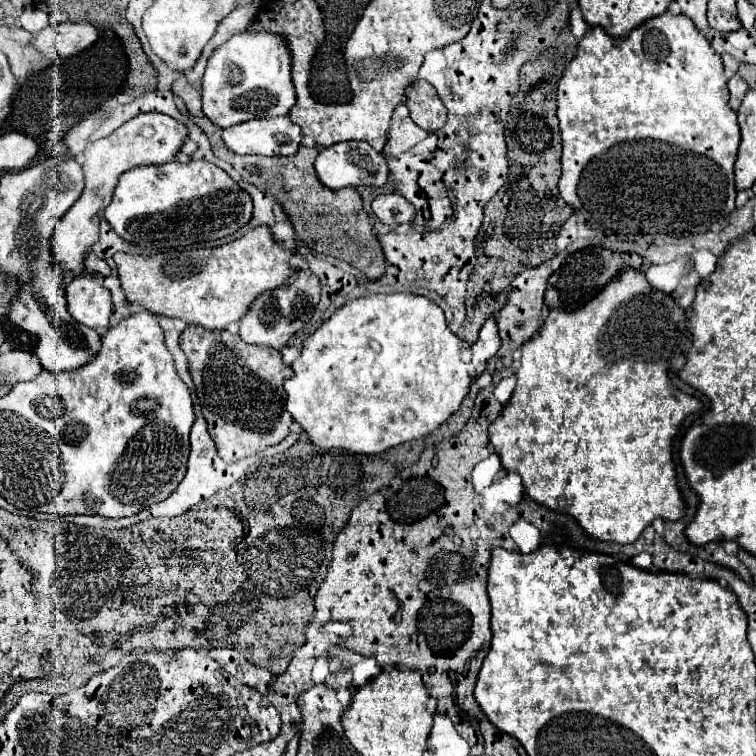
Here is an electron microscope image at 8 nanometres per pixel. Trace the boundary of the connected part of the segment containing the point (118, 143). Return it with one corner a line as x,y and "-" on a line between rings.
149,112
139,114
125,122
121,128
117,128
107,138
101,138
93,144
89,144
85,156
83,156
83,172
85,172
85,190
79,196
79,200
71,206
71,210
59,220
53,236
53,258
55,266
61,272
63,286
71,282
71,278
79,276
85,270
85,258
91,246
99,240
99,220
103,216
103,210
109,206
113,198
113,190
119,182
119,176
131,168
137,166
149,166
149,164
167,164
175,158
179,152
183,140
187,136
187,128
165,114

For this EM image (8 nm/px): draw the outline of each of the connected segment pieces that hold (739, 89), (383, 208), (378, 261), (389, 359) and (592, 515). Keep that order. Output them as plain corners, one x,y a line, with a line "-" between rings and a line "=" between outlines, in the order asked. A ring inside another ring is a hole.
735,74
735,76
731,76
731,80
727,82
727,86
729,86
729,106
733,108
733,110
737,110
739,106
741,106
741,100
743,100
743,96
745,96
745,92
749,90
747,88
747,82
739,76
739,74
=
399,192
377,196
373,200
373,212
383,224
389,224
389,226
411,222
415,218
413,206
=
193,118
197,126
207,134
213,154
225,162
229,162
245,182
257,186
259,190
271,194
277,198
277,202
283,206
285,214
289,216
297,238
311,250
315,252
325,252
333,258
339,258
353,268
361,270
371,282
379,280
385,274
387,262
383,248
379,240
373,236
373,226
363,210
361,196
355,188
343,188
343,190
331,190
323,186
315,174
313,162
319,154
317,148
307,148
301,146
297,154
289,158
267,158
267,156
239,156
227,150
223,138
221,138
221,128
215,126
209,120
203,118
=
367,294
363,298
357,298
357,300
351,300
347,302
343,308
339,308
329,320
323,322
323,326
311,334
305,342
303,342
303,352
301,356
293,362
293,370
295,370
295,376
291,380
285,380
283,388
285,388
285,394
287,394
287,410
291,412
293,420
297,420
301,424
301,428
307,432
309,440
323,448
323,450
329,450
329,448
343,448
343,450
349,450
349,452
355,452
355,454
379,454
379,452
385,452
387,448
391,446
397,446
397,444
403,444
403,442
409,442
409,440
417,440
429,432
433,432
435,428
439,428
453,412
459,410
463,398
467,396
469,392
469,386
471,382
479,376
479,370
481,366
491,358
495,356
495,352
499,350
499,334
497,334
497,324
495,324
495,318
489,318
487,324
481,328
479,332
479,340
475,344
469,344
469,342
463,342
461,338
457,338
449,326
447,326
447,320
443,316
443,310
429,298
425,296
415,296
415,294
=
623,268
619,278
615,282
609,282
609,286
605,286
583,308
573,310
573,312
551,310
541,332
535,338
531,338
529,342
525,342
521,348
521,360
519,360
521,364
515,372
517,386
513,390
509,404
501,410
497,420
489,426
489,442
495,448
503,468
507,472
517,472
523,478
523,492
531,500
535,500
537,504
547,506
551,510
573,516
589,538
595,538
601,542
631,544
631,542
635,542
635,538
639,538
643,528
649,526
655,518
675,522
675,520
683,518
683,514
685,514
685,502
683,502
683,496
677,488
673,460
671,460
671,442
679,430
679,424
685,420
685,416
701,410
701,402
697,398
677,390
671,384
671,380
667,376
667,372
669,372
667,360
673,354
679,354
689,348
689,328
685,328
687,318
689,316
683,310
679,310
677,302
671,296
651,290
651,286
643,274
637,274
633,268
627,268
627,270

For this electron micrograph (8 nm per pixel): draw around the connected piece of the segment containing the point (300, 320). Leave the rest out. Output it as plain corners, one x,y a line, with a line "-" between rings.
297,270
295,276
285,286
275,288
275,292
267,290
265,294
261,294
259,300
251,304
247,314
239,320
239,338
247,344
267,346
279,352
289,342
289,338
311,320
319,300
321,300
319,278
309,270

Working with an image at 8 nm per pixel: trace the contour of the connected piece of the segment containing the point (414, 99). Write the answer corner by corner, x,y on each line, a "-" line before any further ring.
417,80
407,88
405,104
411,112
413,122
427,132
435,132
447,122
447,108
435,94
435,88
425,80

